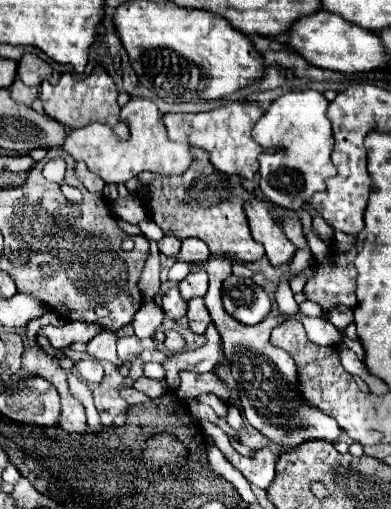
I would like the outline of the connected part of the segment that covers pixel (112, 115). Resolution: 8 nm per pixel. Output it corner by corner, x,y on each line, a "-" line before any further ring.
96,66
94,72
86,80
80,80
80,82
72,80
70,74
62,74
56,86
52,86
48,82
42,82
42,86
40,86
40,100
44,104
44,112
50,118
54,118
60,124
64,124
64,126
82,128
82,126
88,126
92,122
104,122
104,124
114,128
118,138
126,140
130,136
128,126
120,122
120,106
118,106
116,84
114,84
110,74
102,66

